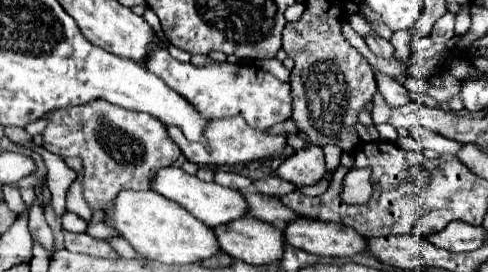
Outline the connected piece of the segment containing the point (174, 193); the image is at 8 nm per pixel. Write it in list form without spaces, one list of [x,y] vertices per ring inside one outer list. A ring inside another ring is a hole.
[[[164,167],[164,169],[160,169],[156,173],[154,181],[152,181],[152,189],[156,193],[164,195],[166,199],[180,203],[194,217],[198,217],[202,223],[206,223],[212,229],[218,227],[218,225],[226,225],[226,223],[232,223],[236,219],[242,219],[248,213],[248,203],[246,203],[246,199],[244,199],[244,195],[240,191],[222,187],[218,183],[204,183],[196,175],[184,173],[180,167]]]

